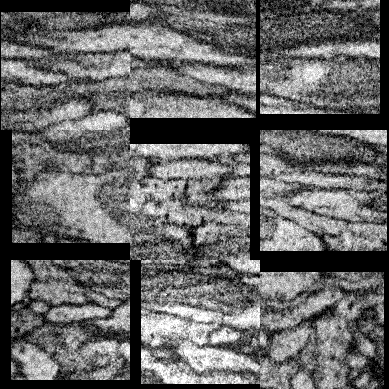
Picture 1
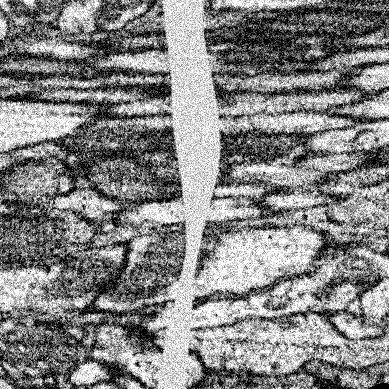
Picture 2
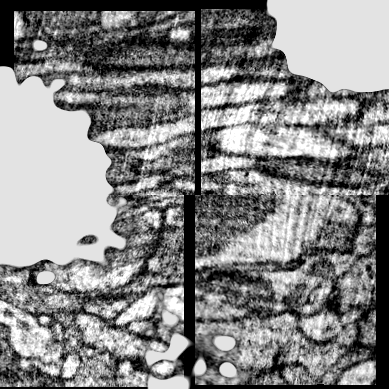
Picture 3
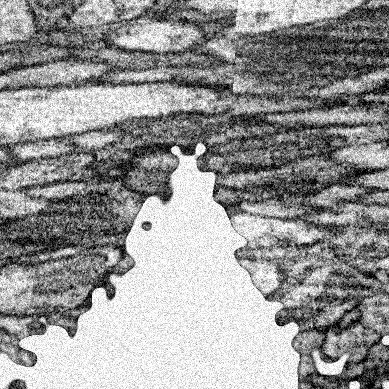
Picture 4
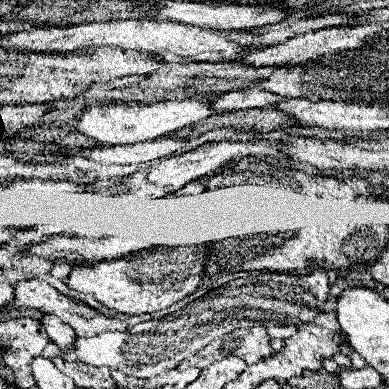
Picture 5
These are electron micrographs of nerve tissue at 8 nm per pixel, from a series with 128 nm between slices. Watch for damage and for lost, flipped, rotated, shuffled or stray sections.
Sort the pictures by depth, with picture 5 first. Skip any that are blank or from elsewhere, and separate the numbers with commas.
5, 1, 3, 2, 4

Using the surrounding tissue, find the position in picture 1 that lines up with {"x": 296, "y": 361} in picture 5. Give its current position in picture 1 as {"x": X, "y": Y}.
{"x": 97, "y": 322}

